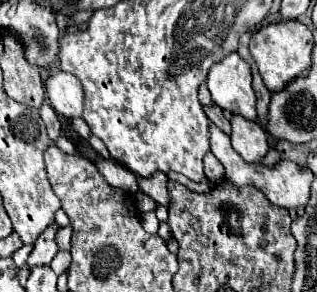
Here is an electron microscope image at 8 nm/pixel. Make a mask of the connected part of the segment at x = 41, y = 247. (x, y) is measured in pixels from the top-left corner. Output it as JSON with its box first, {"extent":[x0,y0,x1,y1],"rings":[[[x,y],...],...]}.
{"extent":[27,223,57,267],"rings":[[[57,223],[49,225],[43,235],[35,241],[33,251],[27,259],[29,267],[37,267],[37,265],[49,265],[53,261],[53,257],[57,255],[57,243],[55,243],[55,233],[57,233]]]}

